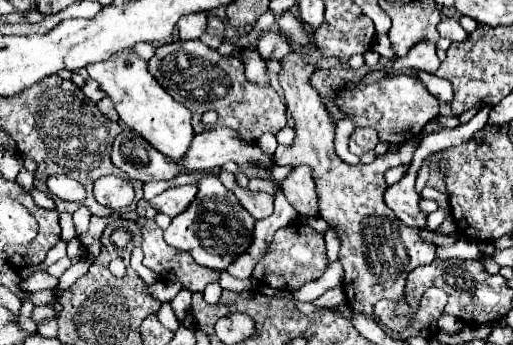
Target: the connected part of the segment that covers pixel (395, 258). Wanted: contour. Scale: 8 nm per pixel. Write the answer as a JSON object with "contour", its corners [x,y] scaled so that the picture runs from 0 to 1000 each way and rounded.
{"contour":[[[563,151],[556,168],[548,168],[544,243],[556,267],[556,313],[575,348],[575,406],[567,423],[540,423],[532,464],[544,481],[598,475],[610,493],[622,568],[622,626],[641,643],[665,701],[661,759],[673,777],[673,858],[680,864],[684,887],[696,887],[696,899],[712,899],[712,910],[727,916],[727,881],[735,870],[766,870],[770,835],[789,823],[789,806],[801,783],[848,754],[848,707],[825,696],[813,661],[797,661],[774,638],[766,609],[747,586],[747,557],[754,545],[747,522],[750,493],[799,475],[823,394],[801,400],[782,420],[774,443],[739,452],[723,475],[673,475],[649,435],[653,365],[622,272],[602,243],[606,209],[610,191],[598,186],[579,151]]]}

